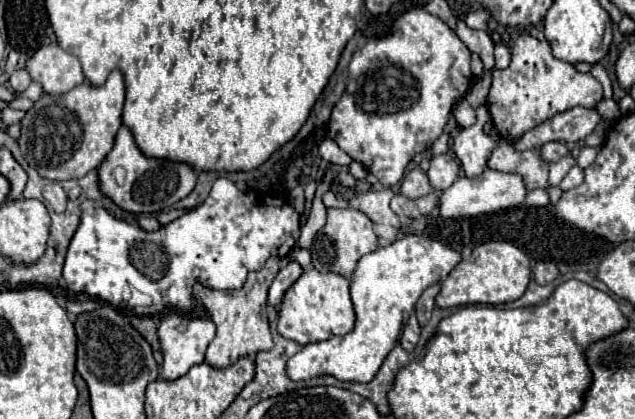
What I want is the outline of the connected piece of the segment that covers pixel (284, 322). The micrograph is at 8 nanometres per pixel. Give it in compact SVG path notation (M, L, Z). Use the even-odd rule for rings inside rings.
M317 269L305 271L283 295L279 307L277 331L299 345L327 341L335 335L345 335L355 325L353 303L349 297L349 279L337 273L319 273Z

